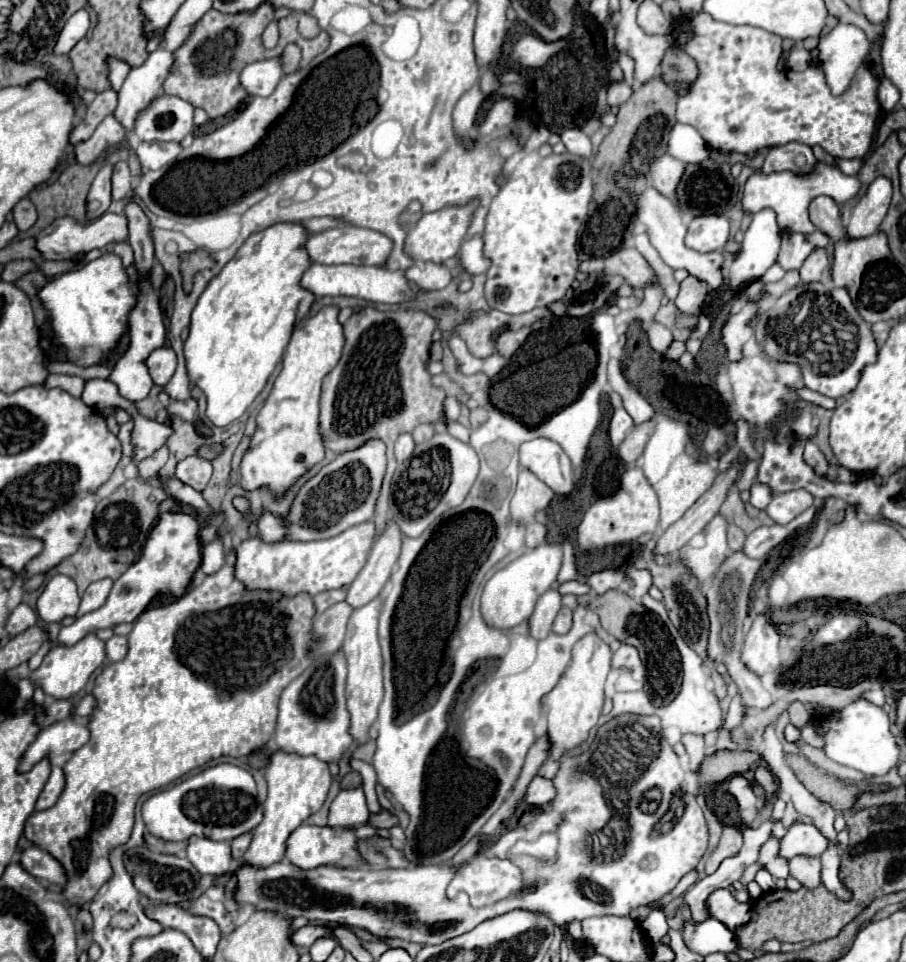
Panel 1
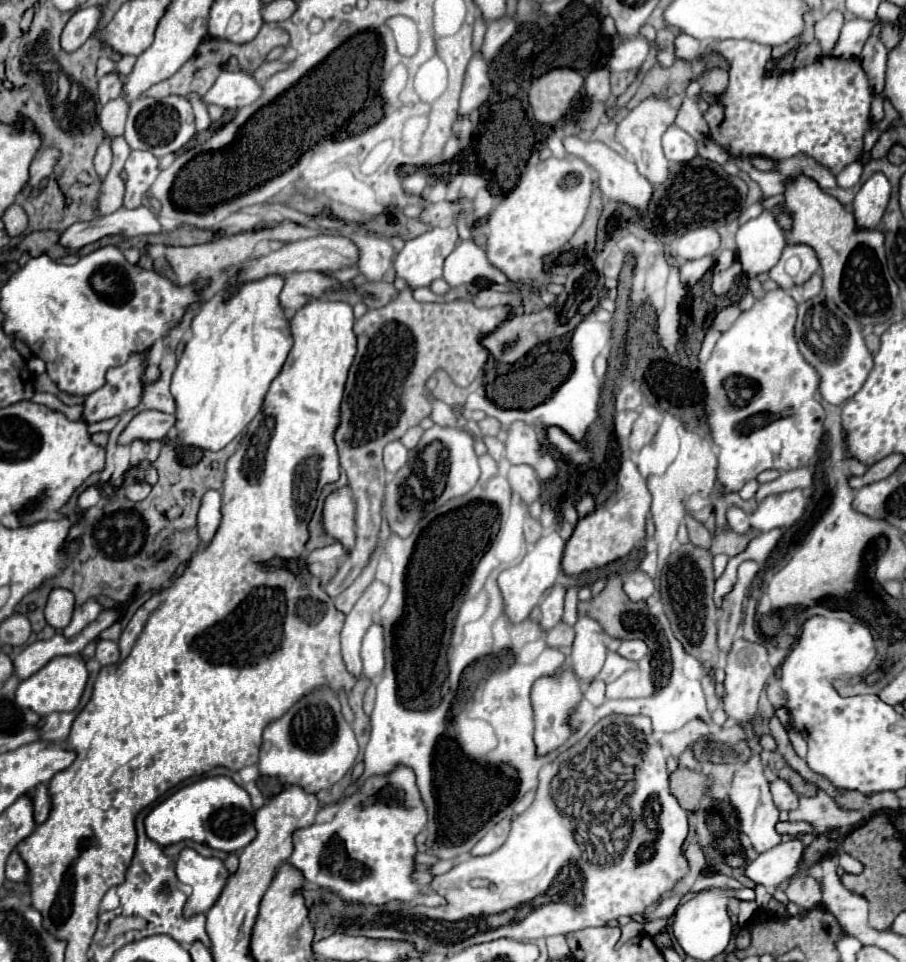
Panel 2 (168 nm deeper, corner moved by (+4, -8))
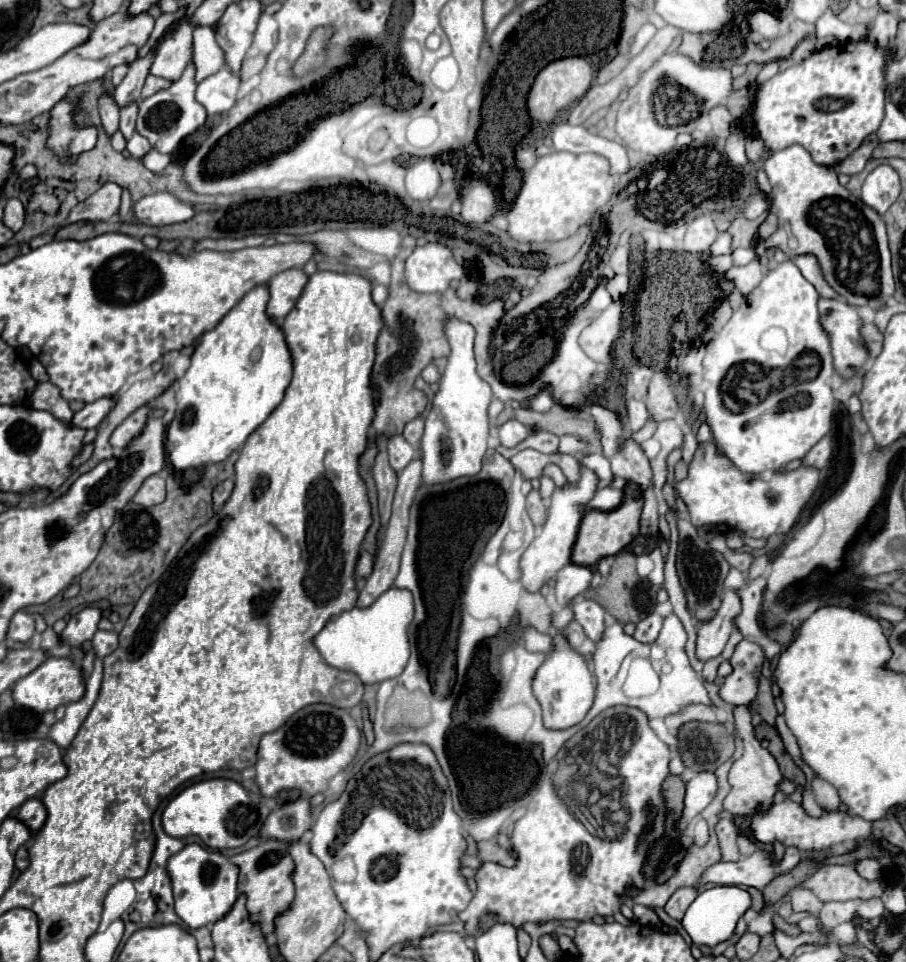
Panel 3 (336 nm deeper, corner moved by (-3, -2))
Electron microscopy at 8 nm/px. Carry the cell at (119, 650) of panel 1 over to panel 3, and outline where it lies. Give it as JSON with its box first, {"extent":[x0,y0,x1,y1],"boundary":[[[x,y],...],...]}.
{"extent":[93,630,119,658],"boundary":[[[103,630],[95,632],[95,636],[93,636],[93,650],[95,650],[95,654],[99,658],[109,656],[117,646],[119,646],[119,634],[115,630],[111,630],[111,632],[103,632]]]}

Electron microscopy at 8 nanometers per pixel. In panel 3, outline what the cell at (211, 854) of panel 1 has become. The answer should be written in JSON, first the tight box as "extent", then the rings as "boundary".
{"extent":[167,844,237,928],"boundary":[[[187,844],[181,852],[173,854],[167,864],[173,896],[175,896],[175,912],[189,928],[201,928],[223,918],[233,902],[237,900],[237,876],[235,864],[231,864],[221,852],[205,850],[199,844]]]}

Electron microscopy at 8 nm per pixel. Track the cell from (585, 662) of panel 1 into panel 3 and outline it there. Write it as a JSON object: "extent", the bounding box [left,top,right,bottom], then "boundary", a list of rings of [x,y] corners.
{"extent":[571,600,605,642],"boundary":[[[575,600],[571,604],[575,620],[583,626],[591,642],[599,642],[605,632],[605,610],[595,600]]]}

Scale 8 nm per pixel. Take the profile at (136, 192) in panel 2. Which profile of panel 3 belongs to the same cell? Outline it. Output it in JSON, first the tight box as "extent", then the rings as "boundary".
{"extent":[127,134,151,160],"boundary":[[[133,134],[133,138],[127,142],[129,146],[129,154],[135,158],[135,160],[143,160],[149,152],[151,152],[151,144],[147,138],[139,136],[139,134]]]}

